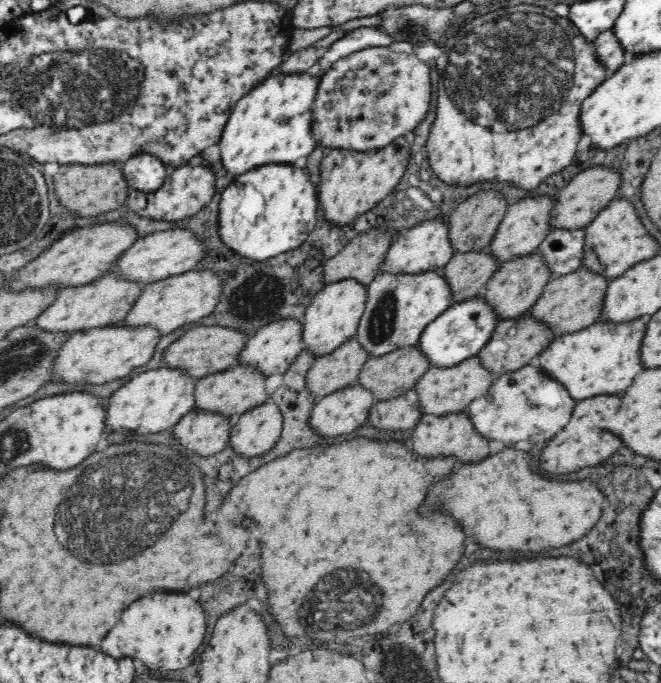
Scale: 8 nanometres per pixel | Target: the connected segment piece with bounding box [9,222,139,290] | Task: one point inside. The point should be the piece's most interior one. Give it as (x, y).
(83, 255)

